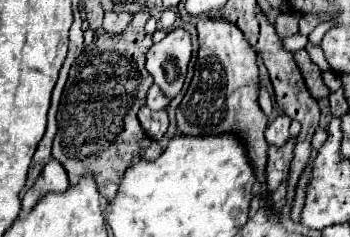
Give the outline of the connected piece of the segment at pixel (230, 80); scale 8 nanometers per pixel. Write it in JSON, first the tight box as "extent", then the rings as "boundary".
{"extent":[176,18,268,188],"boundary":[[[204,18],[196,24],[198,30],[198,60],[194,68],[194,78],[182,104],[176,110],[176,122],[180,134],[220,134],[220,132],[240,132],[248,144],[252,164],[256,164],[258,182],[264,188],[264,168],[266,150],[264,130],[268,128],[268,118],[258,106],[258,66],[256,52],[244,38],[242,30],[224,18]]]}

